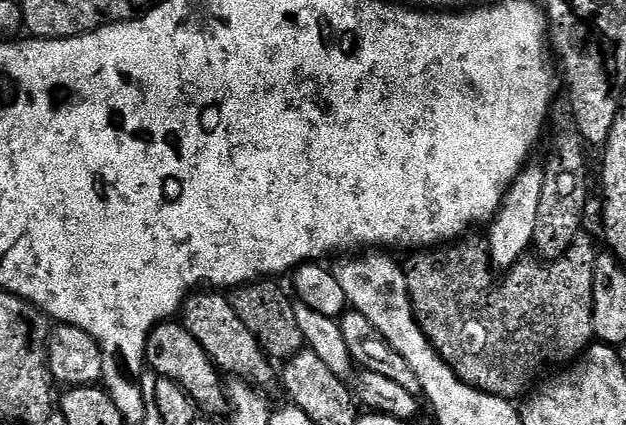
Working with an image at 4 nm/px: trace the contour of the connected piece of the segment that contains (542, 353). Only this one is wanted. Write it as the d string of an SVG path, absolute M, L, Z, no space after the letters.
M586 236L574 238L572 246L564 254L554 257L553 262L546 266L536 266L533 262L522 260L508 271L509 274L502 282L493 282L494 271L491 269L491 259L489 251L484 245L477 242L465 242L466 240L457 240L452 244L442 245L440 248L429 248L424 252L417 252L413 259L410 260L409 266L404 267L407 288L409 289L409 299L413 302L413 315L416 316L417 322L421 325L421 330L429 337L436 350L441 353L441 359L452 368L457 375L470 386L494 394L500 398L516 399L516 394L524 395L538 381L537 373L545 370L548 366L560 367L562 364L569 364L578 356L585 353L594 341L593 333L593 285L595 284L595 264L599 253L598 247L593 247L593 242Z

